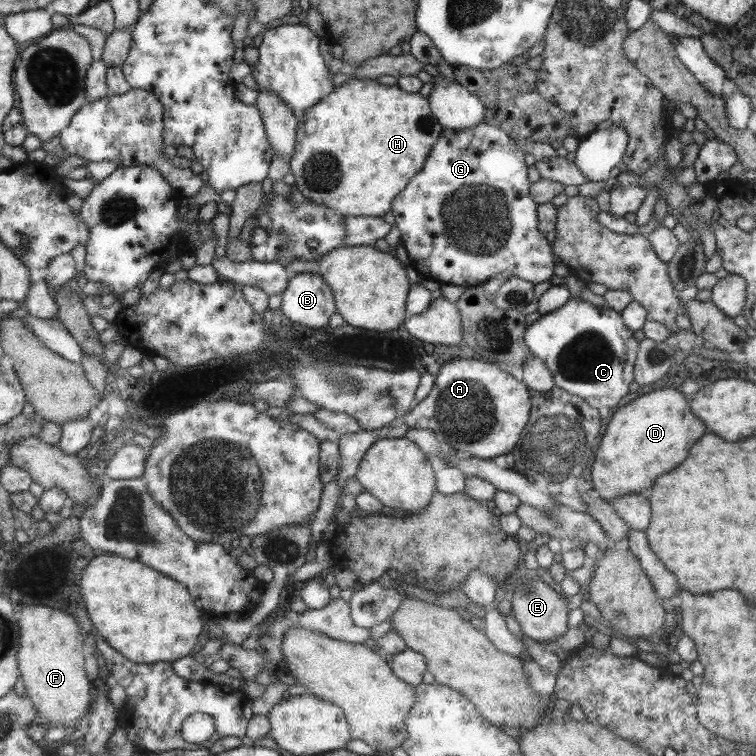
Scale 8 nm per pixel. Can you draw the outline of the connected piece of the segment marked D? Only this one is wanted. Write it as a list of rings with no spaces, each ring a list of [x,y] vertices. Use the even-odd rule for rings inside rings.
[[[673,387],[632,398],[613,413],[593,461],[593,488],[604,501],[625,493],[647,493],[649,484],[659,474],[673,470],[705,434],[705,424],[693,416],[685,395]]]

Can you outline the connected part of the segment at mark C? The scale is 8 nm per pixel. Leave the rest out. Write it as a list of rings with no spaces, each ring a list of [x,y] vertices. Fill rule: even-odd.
[[[571,298],[564,306],[541,315],[531,326],[527,326],[522,341],[530,350],[531,355],[543,362],[543,365],[556,387],[577,395],[577,398],[585,399],[590,407],[615,406],[625,394],[633,380],[633,362],[637,352],[637,340],[633,338],[631,330],[624,326],[620,313],[607,307],[597,307],[592,303],[584,302],[578,298]]]

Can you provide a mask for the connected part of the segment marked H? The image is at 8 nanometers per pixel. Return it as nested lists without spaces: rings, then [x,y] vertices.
[[[372,79],[343,82],[333,93],[296,115],[295,144],[288,158],[295,188],[309,201],[337,211],[343,217],[382,217],[391,209],[397,194],[419,172],[442,132],[427,108],[427,101],[419,93],[387,87]]]

